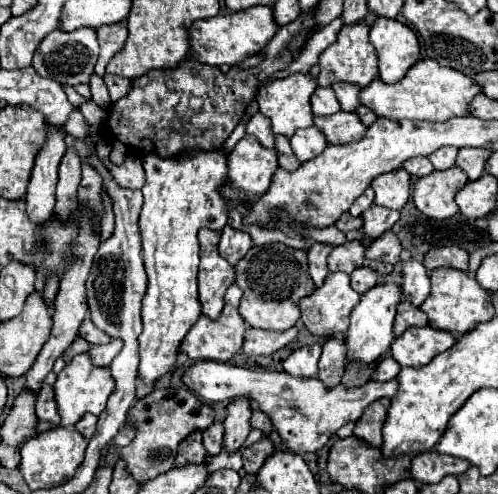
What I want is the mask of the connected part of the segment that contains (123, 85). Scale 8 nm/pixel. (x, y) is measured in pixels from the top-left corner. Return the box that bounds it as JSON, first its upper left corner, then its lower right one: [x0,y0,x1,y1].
[104,74,132,102]

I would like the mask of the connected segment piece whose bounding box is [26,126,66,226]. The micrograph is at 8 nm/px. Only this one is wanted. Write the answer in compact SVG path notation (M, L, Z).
M50 126L48 138L32 170L32 178L26 192L26 212L34 224L46 224L54 214L54 192L58 182L58 164L64 156L66 144L60 128Z

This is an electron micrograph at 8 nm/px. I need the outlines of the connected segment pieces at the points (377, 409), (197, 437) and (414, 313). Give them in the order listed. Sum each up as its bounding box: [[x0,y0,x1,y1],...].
[[354,398,390,446],[174,432,206,468],[394,302,428,338]]

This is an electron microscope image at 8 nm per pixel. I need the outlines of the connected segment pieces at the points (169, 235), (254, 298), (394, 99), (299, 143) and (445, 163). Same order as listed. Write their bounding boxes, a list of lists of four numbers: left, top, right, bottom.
[[138,150,228,386],[236,242,332,332],[360,60,480,122],[290,126,328,162],[428,146,458,170]]

